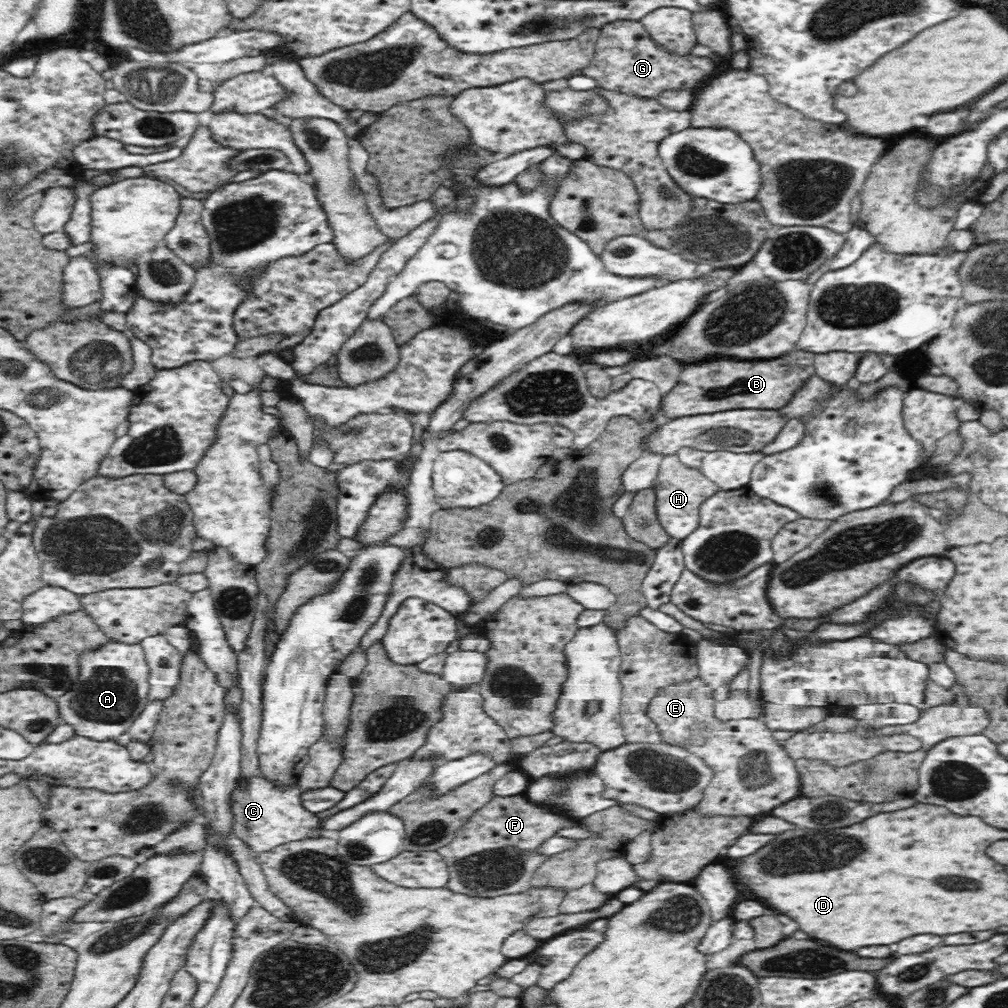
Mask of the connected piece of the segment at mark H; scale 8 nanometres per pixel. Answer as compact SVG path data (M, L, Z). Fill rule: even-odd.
M678 454L665 456L660 463L653 489L657 496L656 510L659 524L671 539L687 538L699 525L699 508L705 499L721 488L707 479L698 468L684 464Z

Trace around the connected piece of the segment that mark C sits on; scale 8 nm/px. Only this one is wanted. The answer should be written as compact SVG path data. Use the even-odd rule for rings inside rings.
M256 774L249 781L240 778L231 792L232 831L249 844L255 854L268 852L287 842L332 836L332 832L321 825L322 818L304 808L301 794L298 784L282 786L265 780L261 774Z

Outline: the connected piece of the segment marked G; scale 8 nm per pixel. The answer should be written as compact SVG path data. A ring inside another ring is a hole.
M614 20L600 28L596 54L591 64L581 71L606 90L657 100L664 90L698 88L714 72L714 62L710 57L702 58L692 53L686 56L670 53L648 35L640 20Z

